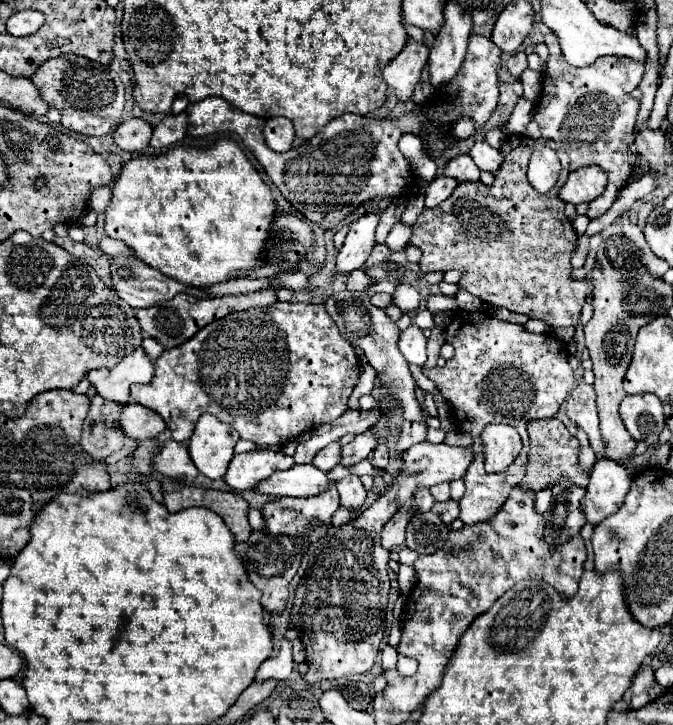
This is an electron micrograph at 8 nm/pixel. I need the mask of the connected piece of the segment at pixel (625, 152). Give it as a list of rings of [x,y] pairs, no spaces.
[[[554,32],[544,36],[544,44],[550,50],[550,58],[546,62],[542,96],[536,104],[534,120],[542,136],[552,138],[570,156],[570,170],[596,164],[608,174],[606,190],[586,212],[590,218],[596,218],[612,206],[618,190],[626,186],[632,174],[630,146],[634,144],[636,112],[640,106],[632,90],[638,88],[644,76],[644,64],[628,58],[600,58],[586,68],[574,68],[564,60]]]

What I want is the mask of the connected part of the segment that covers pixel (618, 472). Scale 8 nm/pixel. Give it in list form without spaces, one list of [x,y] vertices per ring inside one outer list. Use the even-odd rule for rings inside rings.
[[[600,460],[590,472],[590,482],[586,486],[586,496],[582,500],[582,510],[590,524],[598,524],[608,514],[624,504],[624,496],[632,484],[632,474],[614,460]]]

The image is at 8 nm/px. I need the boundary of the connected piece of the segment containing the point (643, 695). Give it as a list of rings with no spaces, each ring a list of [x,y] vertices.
[[[640,666],[636,676],[632,678],[632,702],[630,706],[632,708],[640,708],[640,706],[646,706],[650,702],[650,690],[656,686],[656,676],[654,676],[654,670],[652,666]]]

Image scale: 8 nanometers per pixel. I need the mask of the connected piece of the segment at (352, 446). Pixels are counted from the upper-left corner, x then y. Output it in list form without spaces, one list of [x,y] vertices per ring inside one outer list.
[[[372,432],[358,434],[350,444],[342,446],[340,464],[346,466],[346,468],[350,468],[350,466],[362,462],[364,458],[368,458],[368,454],[374,450],[376,444],[378,444],[378,434],[372,434]]]

